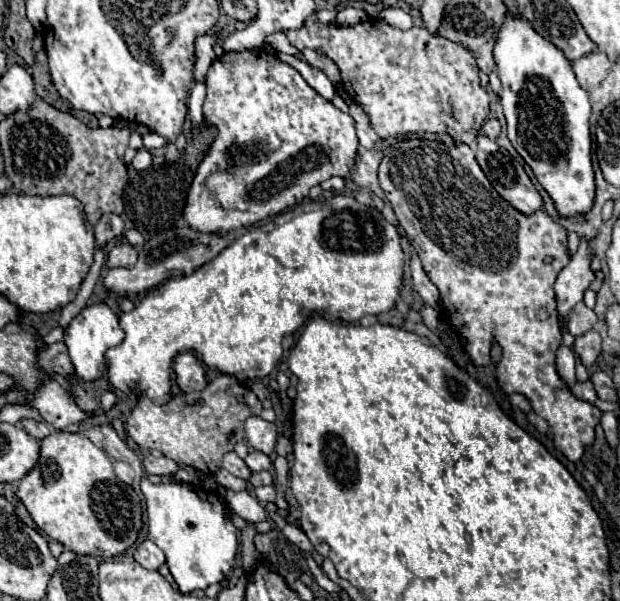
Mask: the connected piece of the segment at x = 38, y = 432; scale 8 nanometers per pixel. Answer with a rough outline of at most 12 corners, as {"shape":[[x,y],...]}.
{"shape":[[23,420],[23,428],[37,440],[51,434],[43,420]]}

